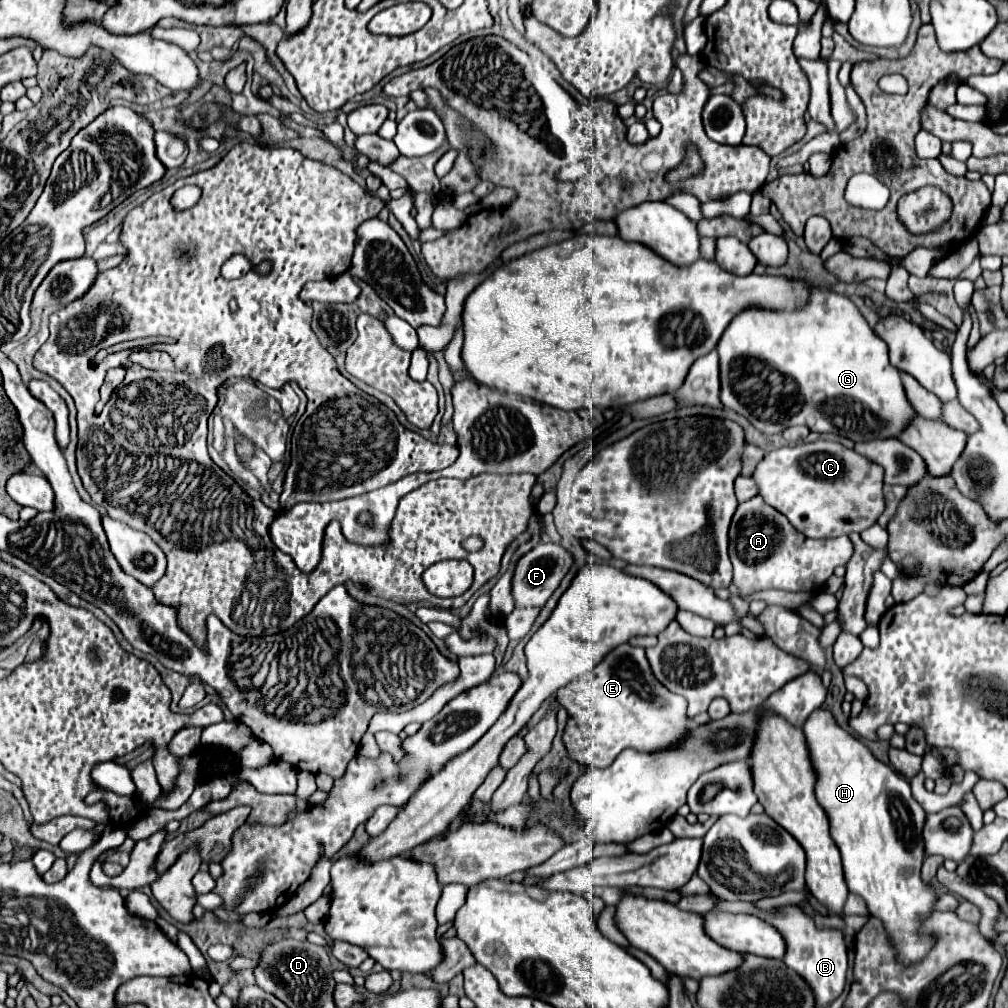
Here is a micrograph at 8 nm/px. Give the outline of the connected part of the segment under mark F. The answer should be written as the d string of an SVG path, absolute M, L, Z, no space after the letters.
M537 543L529 553L521 555L521 559L515 563L513 579L511 579L511 595L515 601L515 609L523 607L543 607L545 601L551 597L551 593L557 589L565 573L569 571L573 563L573 557L555 543Z

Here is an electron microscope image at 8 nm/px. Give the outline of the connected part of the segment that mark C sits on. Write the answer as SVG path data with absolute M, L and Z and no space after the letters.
M819 439L815 443L799 443L775 449L767 453L757 465L753 479L765 503L783 513L797 531L811 539L835 539L849 533L861 533L863 529L875 525L885 509L883 469L853 449L847 449L845 445L833 441Z

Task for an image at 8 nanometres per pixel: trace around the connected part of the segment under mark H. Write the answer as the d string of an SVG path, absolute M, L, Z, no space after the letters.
M815 711L815 715L811 715L811 719L803 725L803 731L807 735L807 745L811 747L811 761L817 765L815 771L819 771L819 787L815 795L819 795L819 803L823 803L823 809L831 819L831 837L841 851L849 891L867 903L871 917L881 919L889 945L895 951L895 959L903 967L921 963L937 943L937 933L923 933L921 927L935 911L935 903L939 899L937 887L921 879L921 863L925 859L923 827L927 813L913 799L909 781L905 781L893 767L877 761L861 741L835 723L829 711Z

